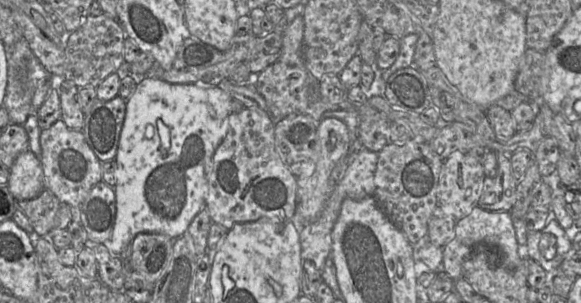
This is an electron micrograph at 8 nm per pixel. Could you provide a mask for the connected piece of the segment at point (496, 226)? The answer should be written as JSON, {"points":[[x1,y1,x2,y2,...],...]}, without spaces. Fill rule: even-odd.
{"points":[[476,206,468,216,456,222,454,238,443,247,443,271,453,280,463,278,463,262,472,250,479,245,488,245,495,248,509,269,515,269,522,260,519,255,519,244,510,212,487,211]]}

